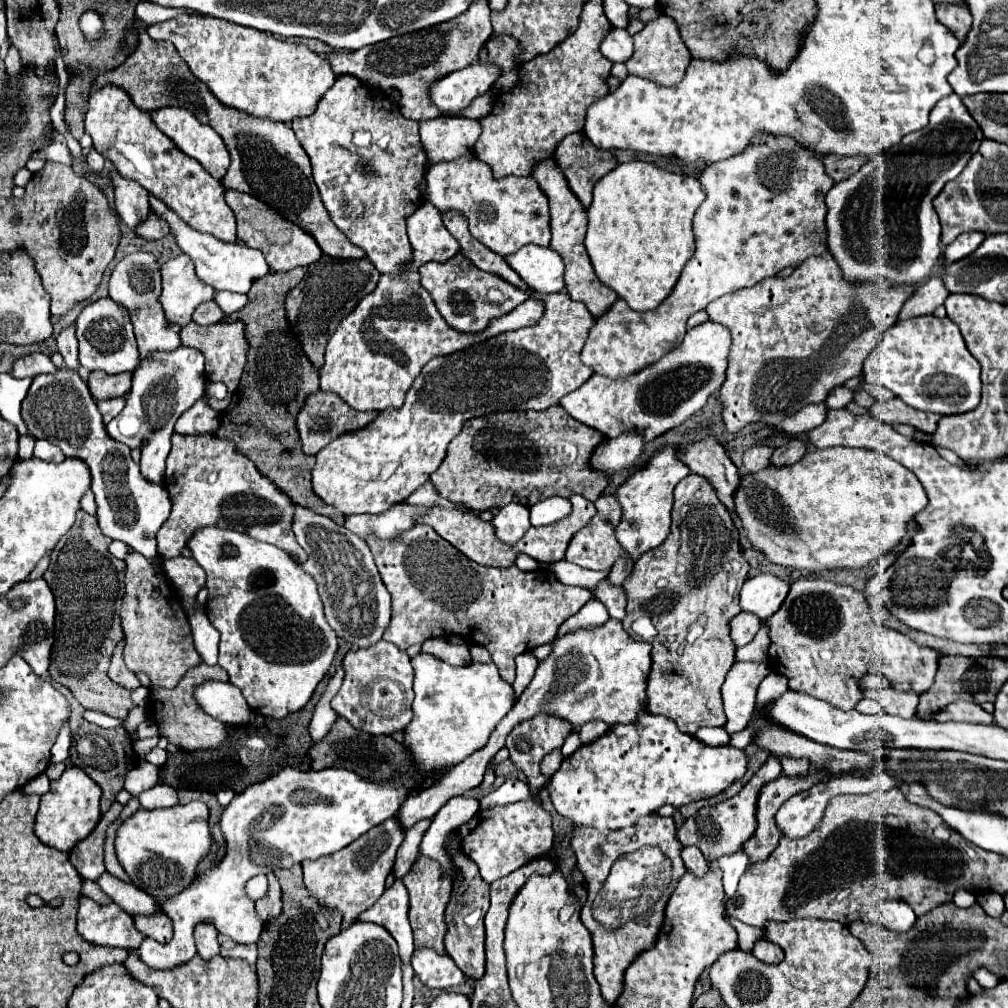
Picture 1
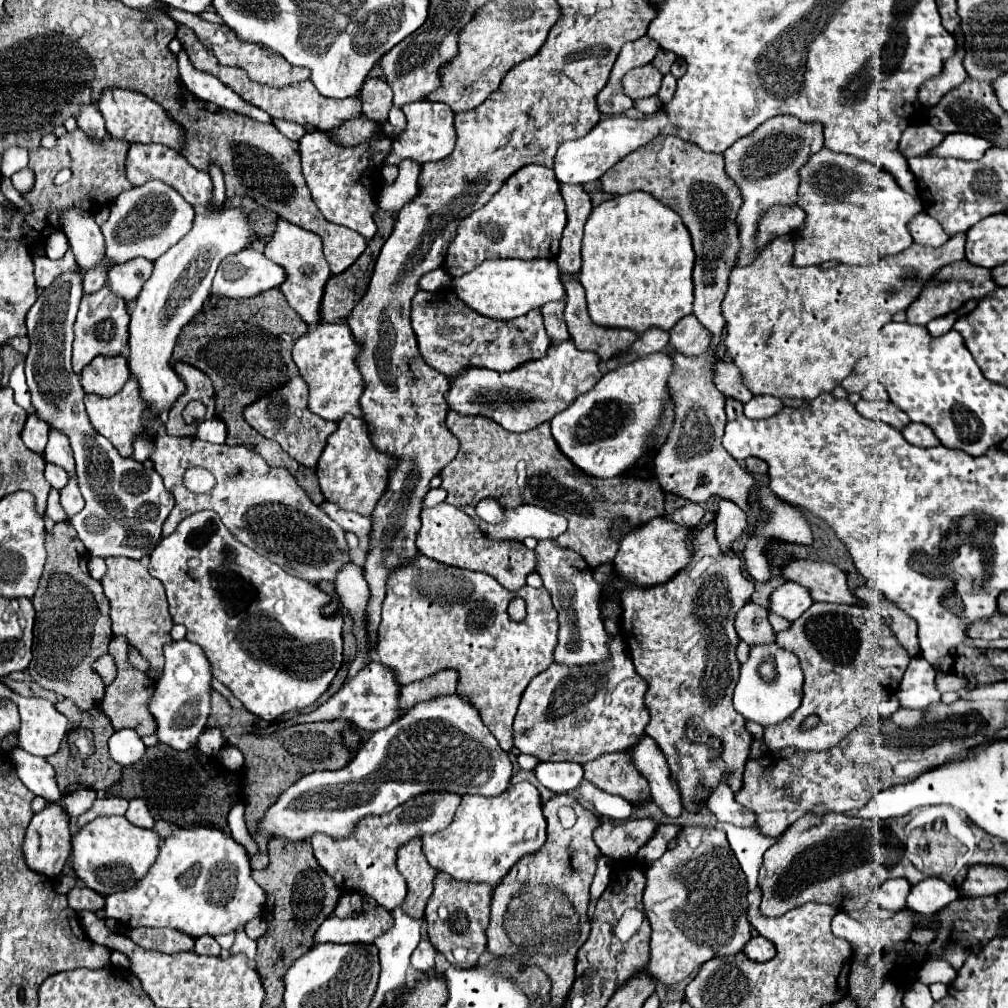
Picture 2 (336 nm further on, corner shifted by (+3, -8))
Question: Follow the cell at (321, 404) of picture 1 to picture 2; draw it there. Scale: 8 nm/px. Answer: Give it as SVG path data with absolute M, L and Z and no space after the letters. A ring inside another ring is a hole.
M291 377L285 385L275 389L273 393L255 401L255 405L247 405L243 409L245 421L263 437L275 439L283 451L287 451L297 463L315 469L319 453L325 447L327 437L337 429L337 423L325 421L307 411L307 385L301 377ZM309 427L309 429L307 429Z

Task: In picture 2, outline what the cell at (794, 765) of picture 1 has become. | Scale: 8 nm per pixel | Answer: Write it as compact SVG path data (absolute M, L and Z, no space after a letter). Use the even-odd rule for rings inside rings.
M813 603L797 621L791 623L787 631L777 633L777 643L783 649L797 653L805 671L805 683L801 705L793 713L793 717L789 717L789 721L783 721L781 725L769 725L769 729L765 729L763 741L769 749L797 747L801 751L823 751L837 745L869 715L869 697L875 695L875 691L897 691L897 685L901 683L901 677L911 661L909 653L905 653L905 647L897 641L897 637L893 637L887 621L877 611L859 605ZM809 715L817 715L819 723L811 729L803 729L803 721Z

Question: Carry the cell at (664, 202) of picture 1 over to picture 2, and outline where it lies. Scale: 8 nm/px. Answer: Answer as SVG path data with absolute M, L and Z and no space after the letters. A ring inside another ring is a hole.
M643 191L617 195L591 211L581 241L583 267L579 281L587 293L595 325L645 333L651 327L669 331L693 307L693 263L689 231L681 217Z

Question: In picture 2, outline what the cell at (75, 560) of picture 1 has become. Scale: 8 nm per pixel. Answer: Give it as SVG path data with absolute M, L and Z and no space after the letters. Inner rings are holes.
M61 521L45 533L47 563L39 589L31 599L37 615L33 629L33 659L27 671L35 683L71 699L81 711L87 711L97 707L105 693L105 685L91 669L91 663L107 653L109 641L113 639L109 601L103 595L101 583L89 577L89 551L79 541L73 525Z

